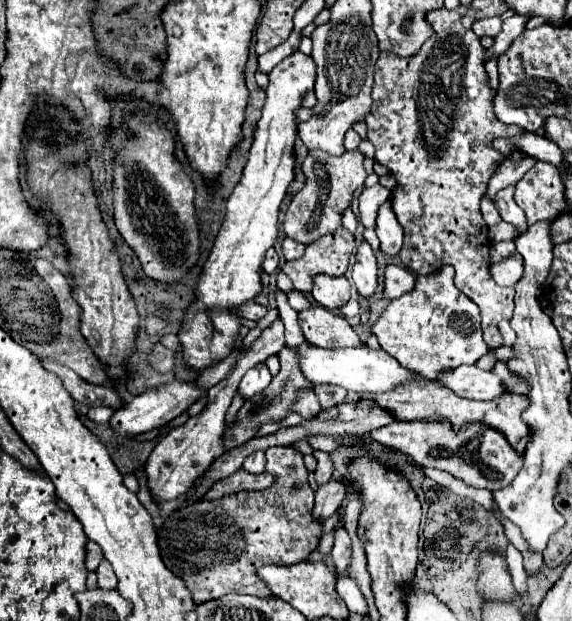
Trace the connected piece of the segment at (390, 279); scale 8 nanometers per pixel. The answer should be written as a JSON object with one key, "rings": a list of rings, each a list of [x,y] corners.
{"rings":[[[386,265],[384,291],[382,291],[384,299],[388,299],[388,301],[398,299],[406,291],[414,289],[414,281],[416,281],[416,275],[410,269],[404,269],[400,265]]]}

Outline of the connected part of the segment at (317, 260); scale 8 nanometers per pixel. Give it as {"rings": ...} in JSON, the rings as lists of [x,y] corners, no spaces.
{"rings":[[[340,227],[334,233],[328,233],[306,246],[304,257],[288,261],[282,271],[292,279],[294,287],[302,293],[312,291],[312,277],[316,273],[344,275],[348,259],[356,247],[354,235]]]}

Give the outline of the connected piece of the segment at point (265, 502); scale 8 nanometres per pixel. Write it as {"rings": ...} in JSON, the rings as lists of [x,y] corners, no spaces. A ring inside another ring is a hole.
{"rings":[[[270,447],[266,451],[266,471],[274,477],[274,485],[264,491],[242,491],[236,495],[226,495],[214,501],[194,501],[182,509],[176,509],[166,517],[164,525],[158,529],[158,547],[162,561],[168,569],[186,583],[196,605],[218,599],[226,593],[246,593],[256,597],[272,595],[264,581],[256,577],[256,567],[260,565],[292,565],[304,561],[320,541],[322,523],[312,519],[314,491],[308,485],[308,469],[304,467],[304,455],[294,447]]]}

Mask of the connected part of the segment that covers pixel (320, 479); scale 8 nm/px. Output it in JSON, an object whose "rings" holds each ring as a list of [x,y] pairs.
{"rings":[[[314,451],[314,457],[318,459],[318,467],[316,467],[316,483],[318,485],[324,485],[326,481],[332,479],[332,471],[334,471],[334,465],[330,461],[330,457],[322,451]]]}

